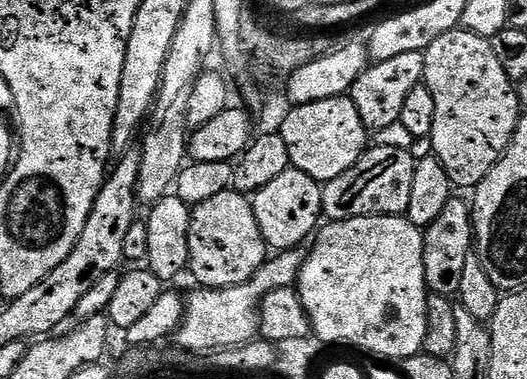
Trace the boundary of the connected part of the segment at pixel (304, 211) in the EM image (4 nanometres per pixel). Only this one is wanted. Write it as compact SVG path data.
M290 169L279 173L279 177L271 181L271 185L263 185L263 189L253 192L251 202L255 221L259 221L266 248L277 253L292 251L300 248L301 242L305 238L308 240L318 230L323 219L321 189L322 184L313 180L307 173Z

